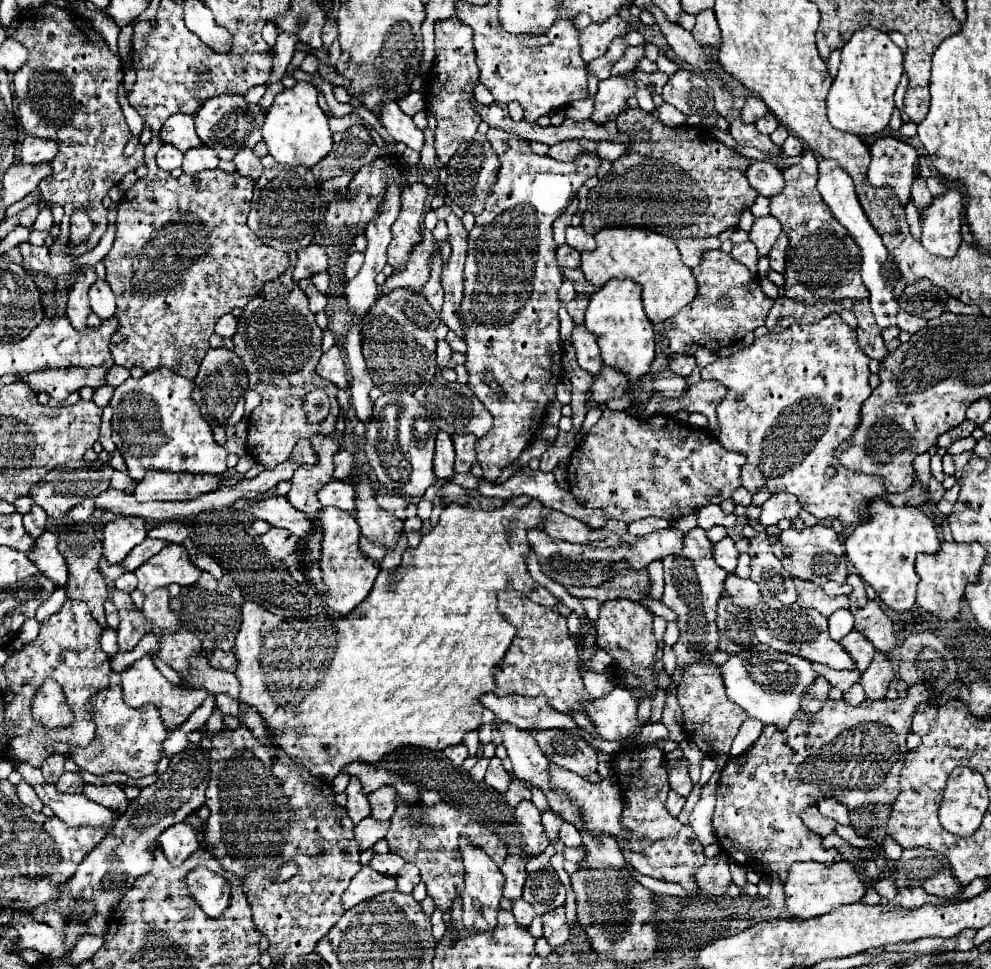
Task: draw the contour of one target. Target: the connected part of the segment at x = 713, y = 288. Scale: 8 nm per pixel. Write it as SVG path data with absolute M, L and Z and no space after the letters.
M708 250L700 260L702 262L692 270L698 284L696 298L692 300L692 304L676 312L672 320L664 322L670 348L678 354L688 354L688 348L692 344L708 350L718 350L740 342L748 332L764 326L768 310L774 304L774 300L762 292L760 280L754 278L754 274L744 268L744 264L732 260L730 254Z

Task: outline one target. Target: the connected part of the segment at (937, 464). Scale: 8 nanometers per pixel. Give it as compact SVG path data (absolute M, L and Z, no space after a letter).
M934 454L931 457L930 471L931 471L931 474L936 478L938 482L940 483L943 482L945 478L945 474L942 468L942 456L940 456L939 454Z

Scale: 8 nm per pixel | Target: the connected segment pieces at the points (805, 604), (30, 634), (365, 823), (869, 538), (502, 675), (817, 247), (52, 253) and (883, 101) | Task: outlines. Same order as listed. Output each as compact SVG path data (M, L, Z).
M794 580L794 584L798 590L798 604L802 608L814 608L826 618L830 618L832 612L840 608L850 608L848 596L828 596L820 586L804 580Z
M32 618L32 620L26 620L26 622L22 624L20 632L18 632L18 638L20 638L24 644L28 644L28 642L36 640L38 630L40 630L40 624L38 624L34 618Z
M364 818L364 820L354 828L358 848L360 848L360 850L370 850L378 840L384 838L386 828L388 828L388 822L376 822L376 820L372 820L372 818Z
M878 498L878 500L872 500L870 510L872 510L872 516L866 522L858 524L854 528L854 532L848 536L848 540L846 540L846 556L848 556L850 564L856 568L856 574L878 592L878 598L890 610L908 612L916 602L916 586L920 582L920 578L918 578L918 574L914 570L914 560L916 560L916 556L920 552L932 554L932 552L940 550L938 532L934 528L934 522L924 512L920 512L918 508L912 508L912 506L896 508L896 506L890 506L888 502Z
M508 590L498 592L498 612L510 620L516 628L516 636L494 668L494 694L508 696L508 694L522 694L522 696L546 696L548 704L558 712L568 710L582 710L580 700L590 700L588 694L582 692L582 676L578 672L578 648L568 634L566 618L560 616L556 610L534 604L522 592Z
M803 151L802 155L798 164L782 170L784 192L770 200L770 214L782 224L782 230L790 238L784 270L784 296L802 304L836 302L844 298L864 300L868 298L868 290L860 280L860 248L856 248L846 228L832 216L816 190L818 160L811 151Z
M46 2L38 8L20 10L18 26L4 28L8 38L14 38L28 48L28 62L14 72L12 80L24 132L58 142L58 154L52 160L54 172L44 178L38 188L46 204L60 204L64 208L60 238L50 248L32 246L28 242L18 248L24 258L24 268L56 278L56 292L60 294L66 292L66 284L74 284L78 276L78 268L72 270L72 256L82 254L80 246L74 250L68 250L66 246L72 212L76 208L84 208L84 212L90 214L96 228L88 236L88 242L98 242L108 226L108 212L102 206L102 198L126 172L144 164L144 154L140 158L128 158L124 154L124 146L132 134L118 102L122 62L116 54L112 54L106 40L90 26L92 24L82 16Z
M876 28L858 30L842 48L842 64L828 92L828 122L842 132L872 136L882 132L894 112L894 90L902 76L902 50Z

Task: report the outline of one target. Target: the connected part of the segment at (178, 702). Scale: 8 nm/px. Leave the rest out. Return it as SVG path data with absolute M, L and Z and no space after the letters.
M144 656L138 662L134 662L128 670L124 670L122 672L122 686L124 686L124 702L132 708L142 708L144 704L154 704L160 710L160 716L162 716L168 732L180 728L190 718L190 714L202 704L202 700L208 696L206 690L188 690L188 688L184 690L184 688L170 684L160 674L160 670L154 666L152 656Z

